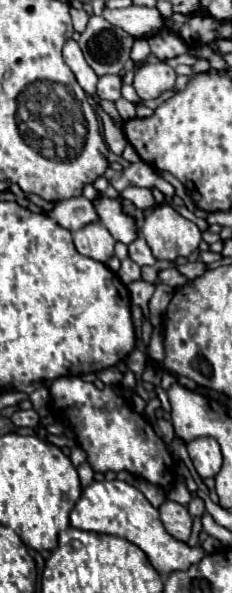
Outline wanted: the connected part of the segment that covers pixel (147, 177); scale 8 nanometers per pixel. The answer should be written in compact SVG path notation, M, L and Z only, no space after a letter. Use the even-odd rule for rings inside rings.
M132 163L124 171L112 171L108 173L108 181L116 191L124 191L126 187L146 187L146 189L160 189L168 199L174 195L174 187L164 181L154 167L148 163Z

